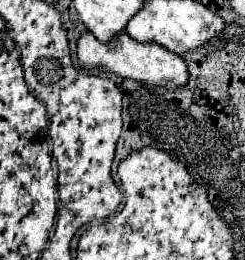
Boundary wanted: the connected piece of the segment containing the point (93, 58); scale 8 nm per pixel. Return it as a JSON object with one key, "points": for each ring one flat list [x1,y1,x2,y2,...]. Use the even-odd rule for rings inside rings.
{"points":[[82,32,76,46,78,46,78,60,82,62,84,68,100,68,100,70,108,70,118,76,124,76,124,78,142,80,148,84,160,84,166,88,182,86,188,80,186,64,182,62,178,54,170,50,162,50,162,46,158,46,156,42,148,42,148,44,134,42,126,32,122,32,116,40,110,40,110,44,98,42,90,32]]}

